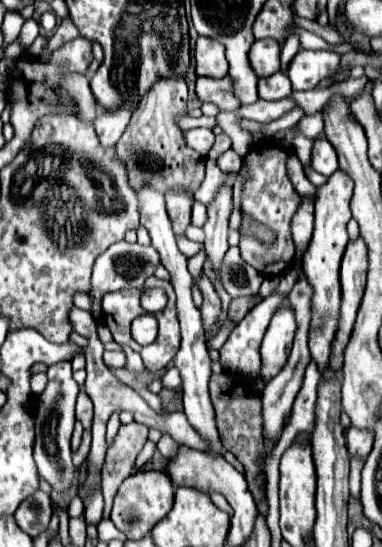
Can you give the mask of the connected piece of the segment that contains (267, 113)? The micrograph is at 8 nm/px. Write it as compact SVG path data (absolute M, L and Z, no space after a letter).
M285 97L281 101L273 101L273 103L257 99L253 105L241 105L239 117L253 119L253 121L259 121L259 123L267 123L267 121L279 119L283 113L291 111L293 107L295 107L295 103L289 97Z

